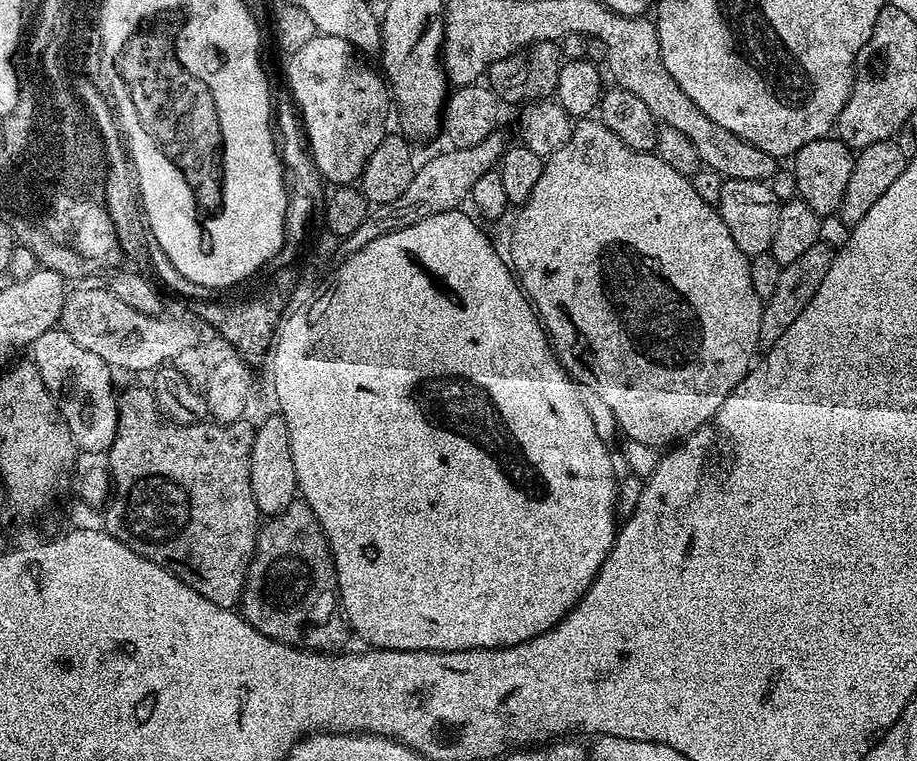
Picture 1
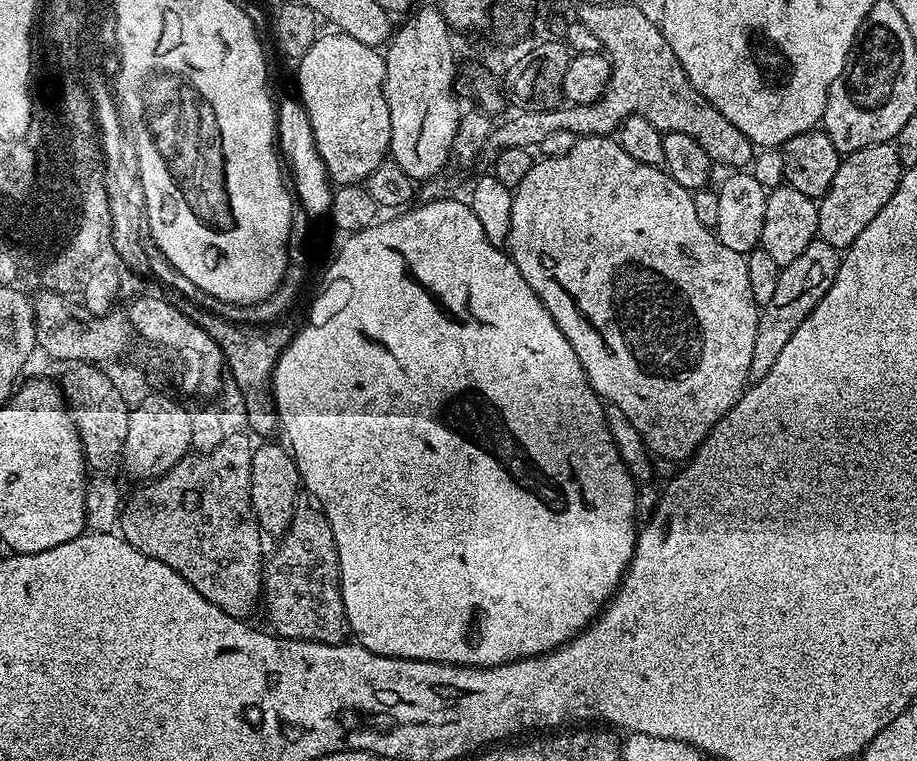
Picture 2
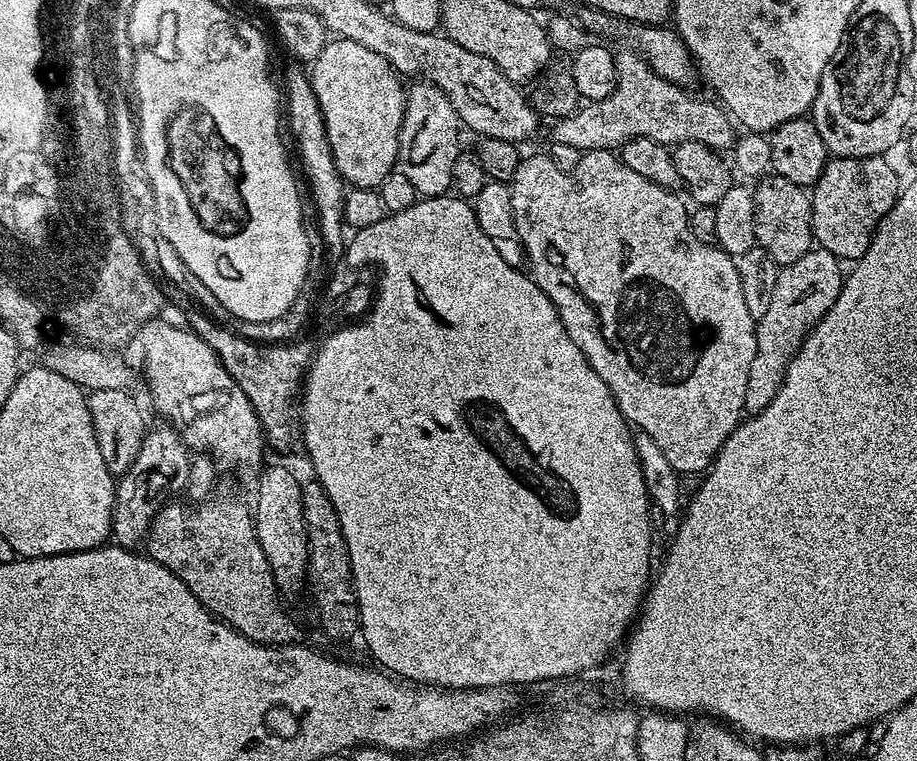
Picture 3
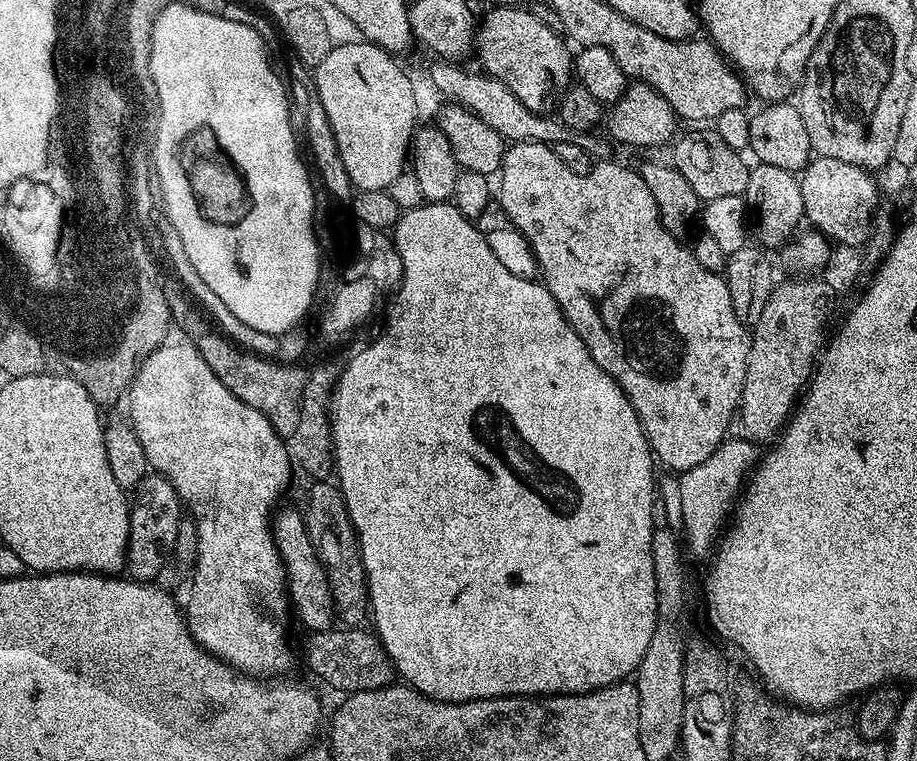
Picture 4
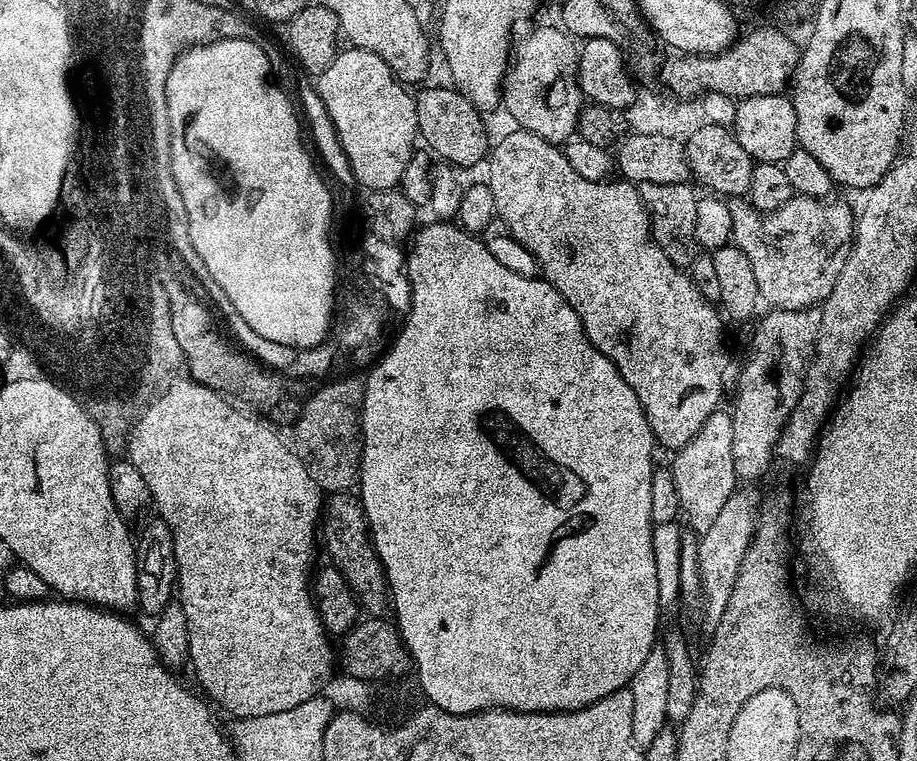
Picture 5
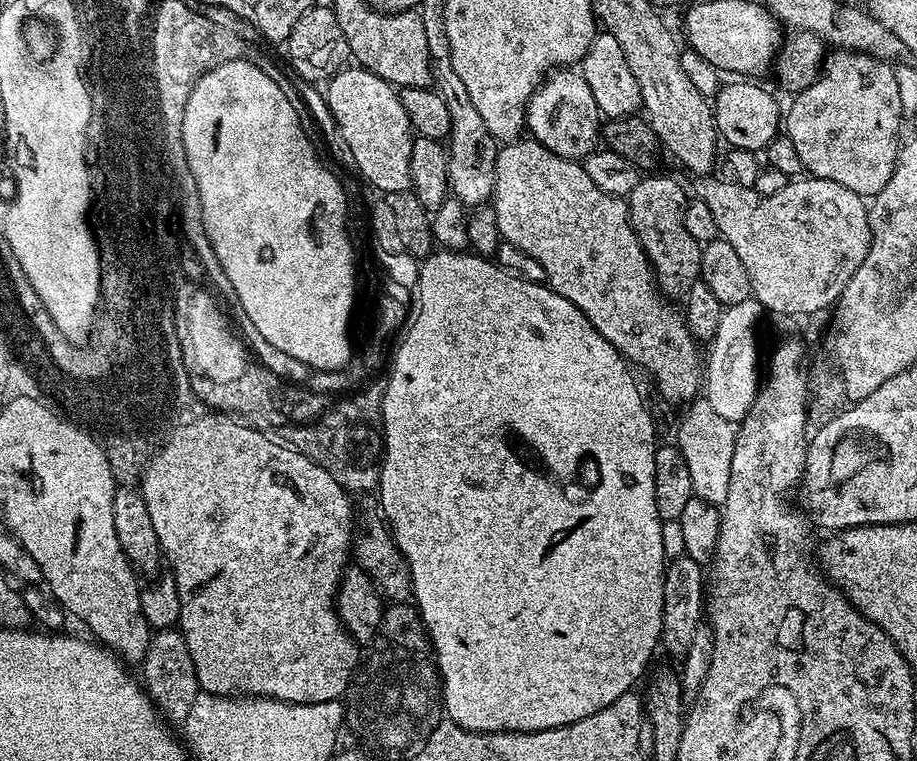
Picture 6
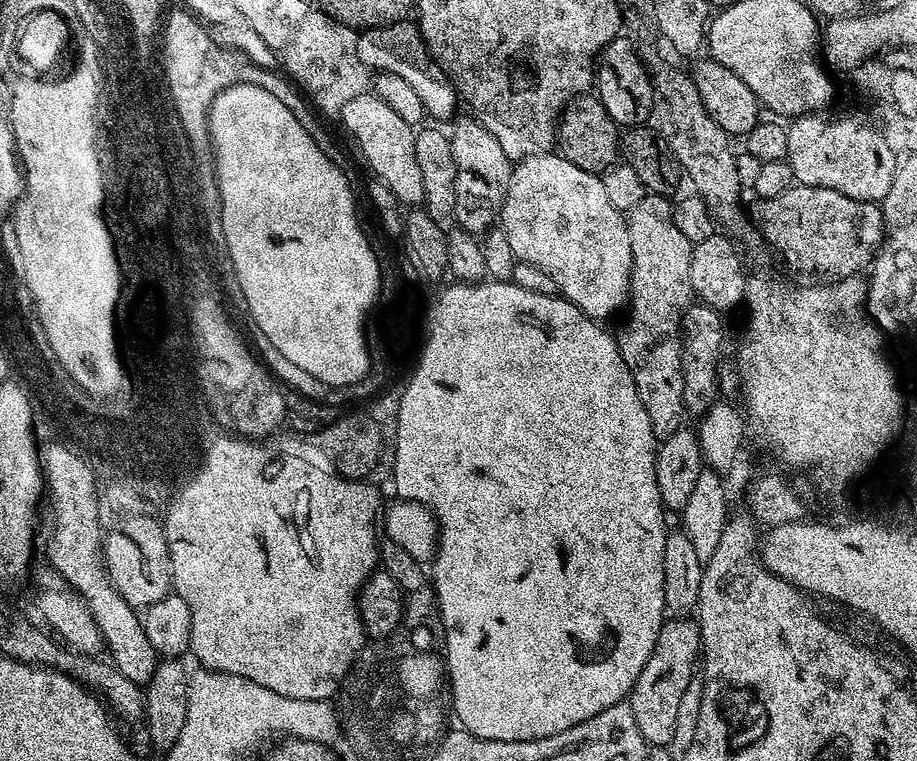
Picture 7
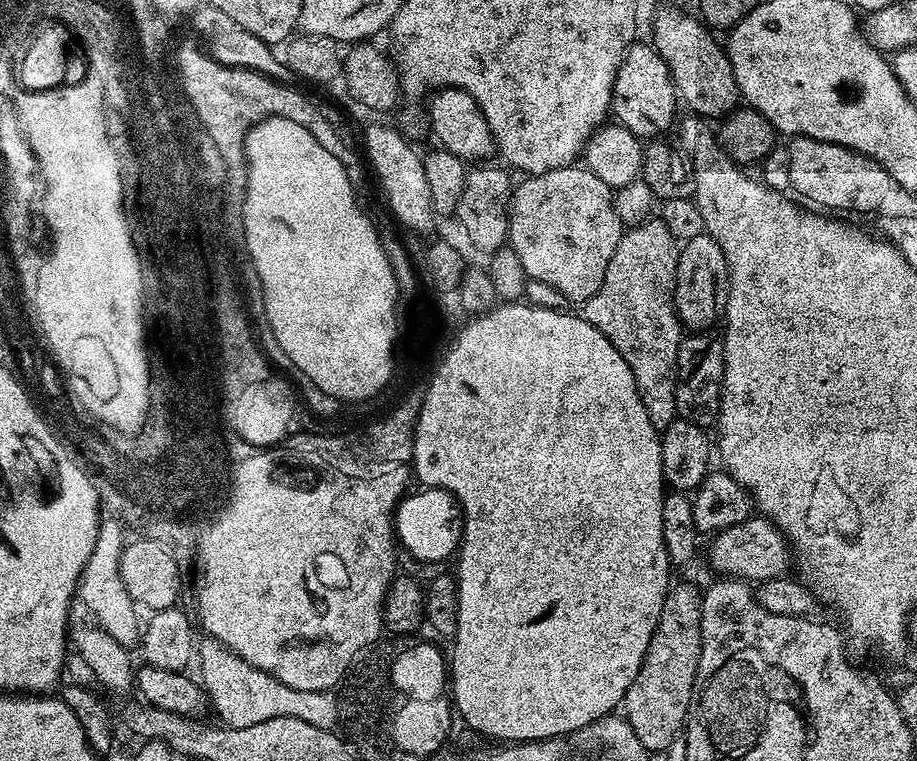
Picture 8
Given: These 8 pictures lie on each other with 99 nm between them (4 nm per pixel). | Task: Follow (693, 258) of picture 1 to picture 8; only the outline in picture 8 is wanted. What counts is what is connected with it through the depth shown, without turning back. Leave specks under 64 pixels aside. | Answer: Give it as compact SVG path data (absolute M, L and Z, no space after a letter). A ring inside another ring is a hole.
M569 166L550 170L541 176L528 176L515 185L508 213L507 243L522 261L529 280L554 286L569 302L583 302L591 298L606 278L606 266L614 258L614 250L622 235L622 225L616 213L613 189L583 166Z

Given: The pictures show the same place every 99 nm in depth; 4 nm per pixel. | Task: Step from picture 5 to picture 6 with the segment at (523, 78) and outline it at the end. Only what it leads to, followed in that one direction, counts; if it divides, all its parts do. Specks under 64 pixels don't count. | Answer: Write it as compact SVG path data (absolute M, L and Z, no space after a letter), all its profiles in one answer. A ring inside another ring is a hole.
M553 70L547 73L546 79L528 100L524 122L527 135L531 139L537 140L546 150L567 160L583 161L584 157L596 151L602 140L602 114L598 110L598 102L594 102L594 93L590 86L586 86L583 75L576 70Z

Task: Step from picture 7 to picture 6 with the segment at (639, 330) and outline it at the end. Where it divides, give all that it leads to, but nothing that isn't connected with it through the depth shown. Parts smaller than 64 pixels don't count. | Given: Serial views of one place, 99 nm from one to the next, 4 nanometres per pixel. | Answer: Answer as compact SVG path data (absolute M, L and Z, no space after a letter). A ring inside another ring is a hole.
M656 174L641 175L634 190L630 190L630 194L626 197L628 217L638 242L642 242L642 250L648 255L648 261L652 263L652 275L659 291L668 298L683 298L690 290L690 286L694 286L694 282L700 279L700 249L702 245L694 238L690 238L690 234L686 230L686 206L690 202L690 196L688 192L684 193L684 188L678 181L671 180L668 176L652 175Z

